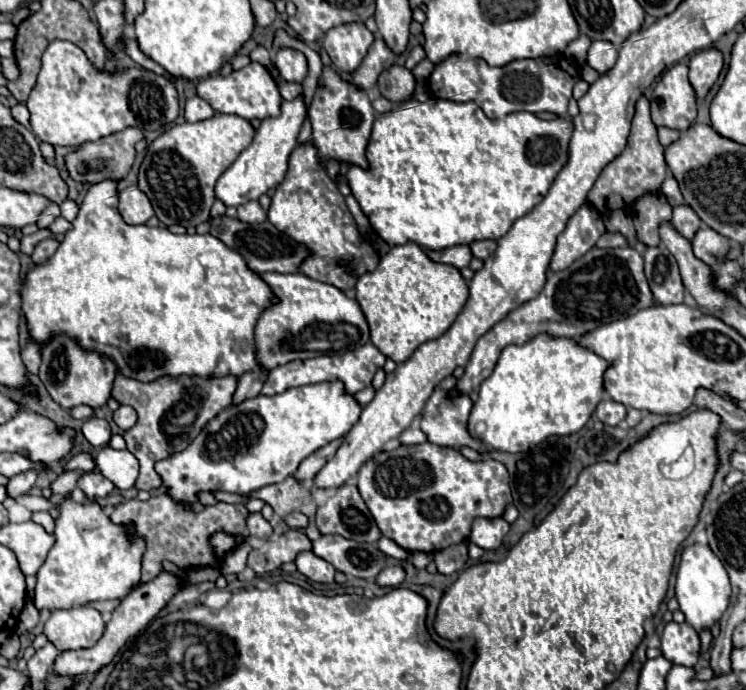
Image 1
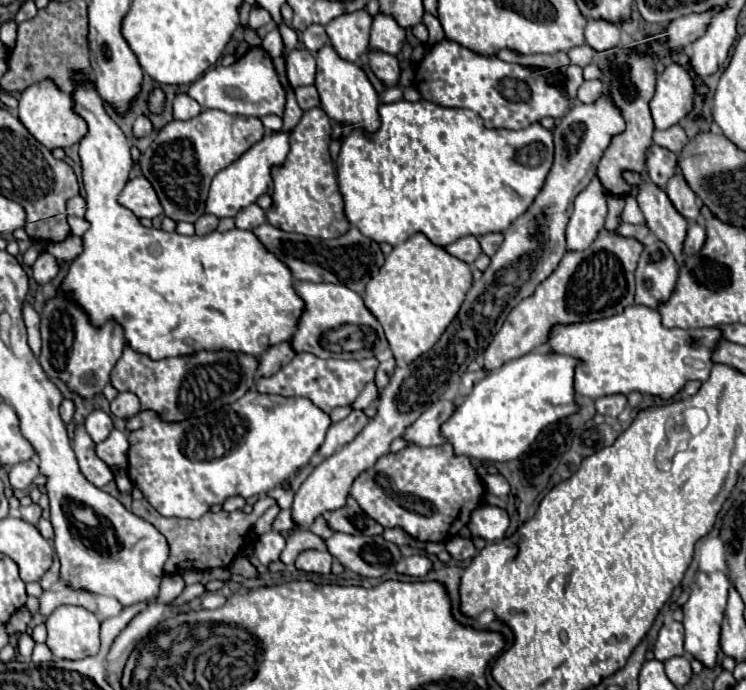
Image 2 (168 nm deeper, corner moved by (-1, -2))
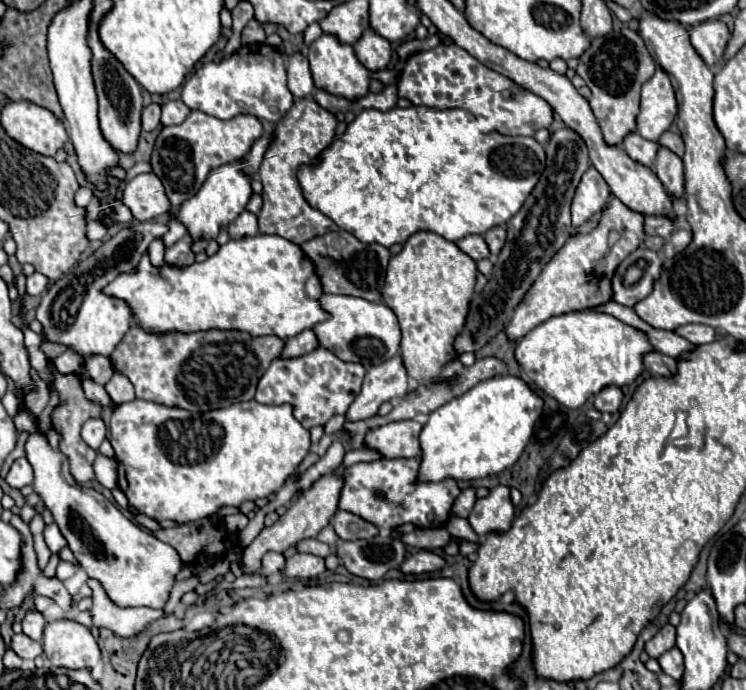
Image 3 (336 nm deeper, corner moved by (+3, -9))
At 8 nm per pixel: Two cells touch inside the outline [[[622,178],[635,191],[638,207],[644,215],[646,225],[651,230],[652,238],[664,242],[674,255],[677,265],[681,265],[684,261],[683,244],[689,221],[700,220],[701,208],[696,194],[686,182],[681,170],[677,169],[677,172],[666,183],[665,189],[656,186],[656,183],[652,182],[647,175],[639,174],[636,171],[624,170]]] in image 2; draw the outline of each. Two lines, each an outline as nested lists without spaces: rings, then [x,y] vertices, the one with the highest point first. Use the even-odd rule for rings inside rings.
[[[677,169],[677,172],[668,180],[665,191],[676,210],[688,221],[700,220],[701,205],[684,175],[681,174],[681,170]]]
[[[624,170],[622,178],[636,193],[638,207],[654,239],[664,242],[674,255],[677,265],[684,261],[683,244],[689,221],[676,210],[666,191],[656,186],[650,177],[636,171]]]

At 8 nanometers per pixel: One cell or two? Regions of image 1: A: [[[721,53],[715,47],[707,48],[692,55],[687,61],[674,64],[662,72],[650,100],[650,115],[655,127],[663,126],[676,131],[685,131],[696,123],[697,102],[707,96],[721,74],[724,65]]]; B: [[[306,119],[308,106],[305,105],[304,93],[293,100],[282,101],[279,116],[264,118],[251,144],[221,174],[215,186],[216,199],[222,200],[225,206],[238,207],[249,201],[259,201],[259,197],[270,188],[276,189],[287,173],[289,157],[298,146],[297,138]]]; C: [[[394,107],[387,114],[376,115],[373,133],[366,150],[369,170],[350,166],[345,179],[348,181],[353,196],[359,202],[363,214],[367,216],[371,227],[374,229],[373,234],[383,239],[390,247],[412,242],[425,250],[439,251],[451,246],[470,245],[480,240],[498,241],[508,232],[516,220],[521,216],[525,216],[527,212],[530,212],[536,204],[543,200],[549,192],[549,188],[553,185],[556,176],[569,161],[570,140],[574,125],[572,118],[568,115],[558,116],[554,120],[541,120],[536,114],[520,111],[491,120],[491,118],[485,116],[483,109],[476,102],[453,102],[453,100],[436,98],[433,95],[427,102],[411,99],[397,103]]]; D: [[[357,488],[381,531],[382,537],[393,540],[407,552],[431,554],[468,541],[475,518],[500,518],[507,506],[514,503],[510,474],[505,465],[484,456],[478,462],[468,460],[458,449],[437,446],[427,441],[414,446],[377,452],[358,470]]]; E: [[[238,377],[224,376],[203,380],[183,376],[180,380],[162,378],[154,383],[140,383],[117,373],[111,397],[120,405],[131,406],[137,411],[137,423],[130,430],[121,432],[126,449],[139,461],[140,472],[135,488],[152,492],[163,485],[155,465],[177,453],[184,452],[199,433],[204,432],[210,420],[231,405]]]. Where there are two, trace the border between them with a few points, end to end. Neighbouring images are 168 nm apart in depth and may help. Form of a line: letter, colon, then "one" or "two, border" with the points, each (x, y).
A: two, border (687, 61), (687, 79), (697, 101)
B: one
C: one
D: one
E: one

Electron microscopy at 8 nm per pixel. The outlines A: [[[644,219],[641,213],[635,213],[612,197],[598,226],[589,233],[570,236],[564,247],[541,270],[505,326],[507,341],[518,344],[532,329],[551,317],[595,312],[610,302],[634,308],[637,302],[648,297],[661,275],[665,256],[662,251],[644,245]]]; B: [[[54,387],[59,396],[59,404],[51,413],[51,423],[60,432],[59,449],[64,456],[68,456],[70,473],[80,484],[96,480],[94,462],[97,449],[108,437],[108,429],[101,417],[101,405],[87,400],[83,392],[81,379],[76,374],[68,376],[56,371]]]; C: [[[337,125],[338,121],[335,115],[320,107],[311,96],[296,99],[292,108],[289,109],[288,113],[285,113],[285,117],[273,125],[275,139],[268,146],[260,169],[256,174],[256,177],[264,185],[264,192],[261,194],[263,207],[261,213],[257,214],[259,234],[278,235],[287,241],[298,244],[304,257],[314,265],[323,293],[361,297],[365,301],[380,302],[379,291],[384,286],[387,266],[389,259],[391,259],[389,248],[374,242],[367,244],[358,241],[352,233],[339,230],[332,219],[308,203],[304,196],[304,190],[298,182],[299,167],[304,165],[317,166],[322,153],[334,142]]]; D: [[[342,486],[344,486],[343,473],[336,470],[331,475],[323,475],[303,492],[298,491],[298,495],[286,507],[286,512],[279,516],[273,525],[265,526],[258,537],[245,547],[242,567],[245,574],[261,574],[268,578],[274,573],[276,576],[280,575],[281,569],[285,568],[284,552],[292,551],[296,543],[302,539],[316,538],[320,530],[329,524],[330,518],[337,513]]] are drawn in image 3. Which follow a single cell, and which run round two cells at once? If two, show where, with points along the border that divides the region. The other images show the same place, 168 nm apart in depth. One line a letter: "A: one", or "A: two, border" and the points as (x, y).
A: two, border (643, 245), (639, 245), (615, 270), (611, 278), (614, 301)
B: two, border (99, 418), (90, 418), (80, 430), (81, 438), (96, 450)
C: two, border (338, 230), (314, 236), (299, 245)
D: two, border (282, 554), (274, 550), (268, 551), (260, 559), (260, 573)

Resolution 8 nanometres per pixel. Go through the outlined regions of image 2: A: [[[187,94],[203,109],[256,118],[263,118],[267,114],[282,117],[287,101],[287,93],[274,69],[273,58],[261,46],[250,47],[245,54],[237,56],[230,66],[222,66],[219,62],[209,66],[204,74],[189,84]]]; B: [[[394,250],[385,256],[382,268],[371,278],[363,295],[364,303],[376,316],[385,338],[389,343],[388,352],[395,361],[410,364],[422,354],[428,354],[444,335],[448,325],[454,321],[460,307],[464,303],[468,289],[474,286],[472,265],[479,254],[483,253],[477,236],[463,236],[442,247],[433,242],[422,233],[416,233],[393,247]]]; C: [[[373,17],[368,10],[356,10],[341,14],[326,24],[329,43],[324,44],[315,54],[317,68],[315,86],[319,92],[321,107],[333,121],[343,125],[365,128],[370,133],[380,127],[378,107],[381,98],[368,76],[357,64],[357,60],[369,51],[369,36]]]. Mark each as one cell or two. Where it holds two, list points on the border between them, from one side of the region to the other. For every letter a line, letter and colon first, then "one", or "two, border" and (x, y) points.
A: one
B: two, border (445, 247), (449, 253), (463, 259), (471, 266)
C: two, border (329, 43), (341, 57), (356, 62)

